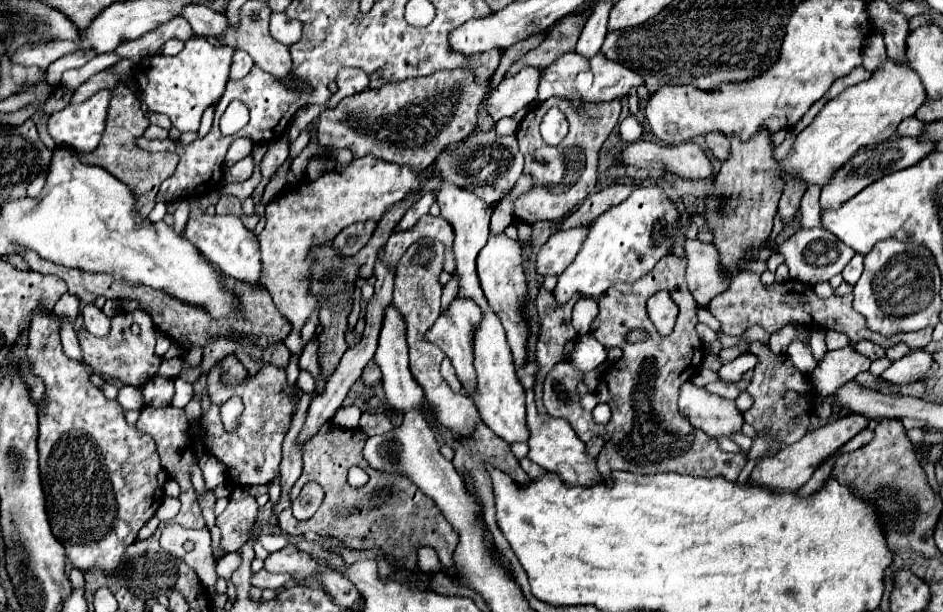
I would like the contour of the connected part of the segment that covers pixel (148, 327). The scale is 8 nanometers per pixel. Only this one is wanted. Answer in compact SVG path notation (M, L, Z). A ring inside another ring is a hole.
M130 311L130 313L118 313L110 319L112 329L106 337L96 337L92 333L88 333L86 329L78 329L78 339L80 339L80 347L84 353L84 363L88 367L92 367L92 371L96 371L98 375L106 377L106 379L118 379L124 385L136 385L142 387L146 381L150 381L160 365L160 357L156 357L154 353L154 345L156 345L156 327L152 323L152 317L142 311ZM130 325L140 325L140 335L132 335L130 333Z

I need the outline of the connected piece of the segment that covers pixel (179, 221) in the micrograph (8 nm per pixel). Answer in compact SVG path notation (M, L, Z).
M182 201L182 203L178 205L178 209L174 211L172 229L174 229L176 233L182 233L182 231L184 231L184 225L186 225L186 221L188 221L188 213L190 213L190 207L188 207L186 201Z

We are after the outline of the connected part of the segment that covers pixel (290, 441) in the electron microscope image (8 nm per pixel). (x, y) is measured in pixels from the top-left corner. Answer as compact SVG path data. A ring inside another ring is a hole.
M314 389L312 393L304 393L300 403L298 403L298 411L292 419L292 427L286 435L286 443L284 443L284 451L282 451L282 463L280 463L280 483L282 483L282 499L280 503L276 505L276 513L280 513L282 509L286 509L290 505L290 499L288 499L288 491L290 487L294 485L294 481L300 477L300 471L302 471L302 449L304 445L298 443L298 435L304 427L304 419L306 419L306 411L308 411L308 405L312 401L312 397L316 395L318 391Z

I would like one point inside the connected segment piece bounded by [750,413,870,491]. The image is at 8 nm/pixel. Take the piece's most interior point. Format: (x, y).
(789, 469)

